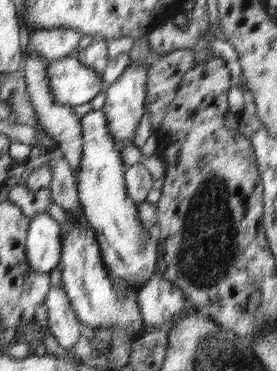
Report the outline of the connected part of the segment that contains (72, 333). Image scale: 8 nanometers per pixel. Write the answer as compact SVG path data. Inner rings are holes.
M59 263L50 274L53 275L53 287L45 298L47 324L55 339L63 349L73 349L81 341L80 322L73 312L69 297L62 288L63 265Z

